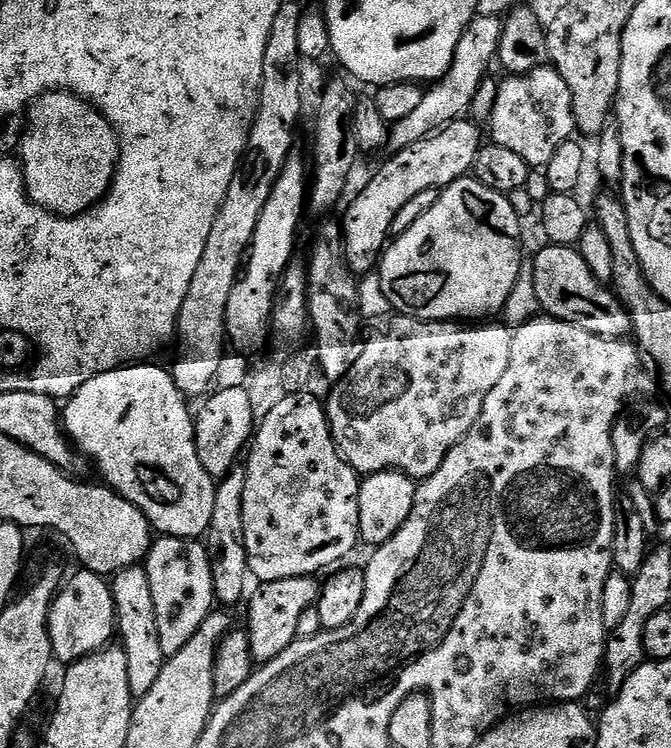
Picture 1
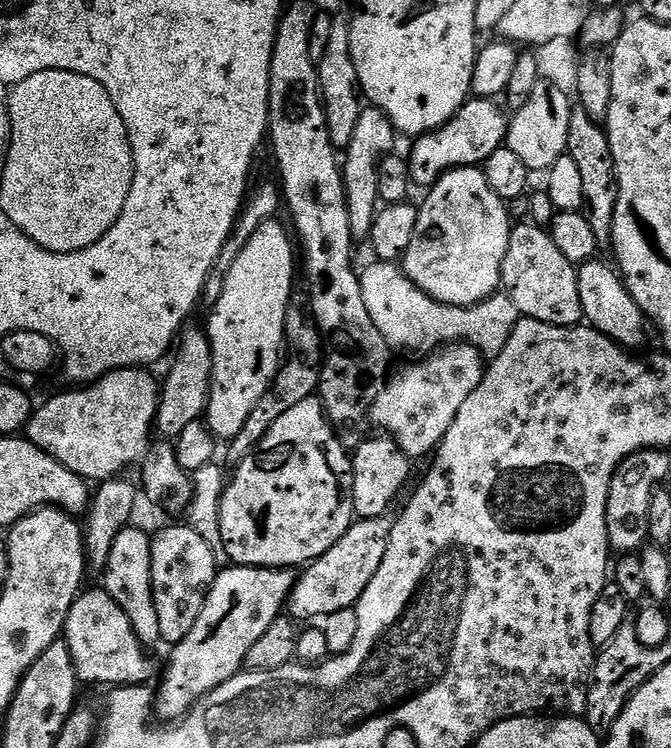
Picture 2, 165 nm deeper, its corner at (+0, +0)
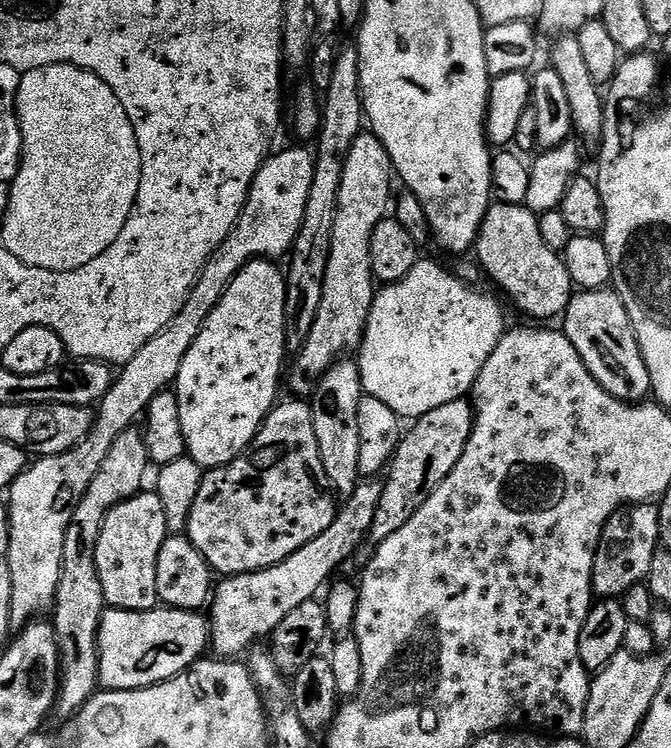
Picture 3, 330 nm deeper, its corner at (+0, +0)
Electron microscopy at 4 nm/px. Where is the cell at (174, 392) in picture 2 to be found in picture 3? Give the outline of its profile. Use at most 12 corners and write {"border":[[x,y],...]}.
{"border":[[136,426],[114,438],[62,546],[50,616],[60,651],[57,717],[100,688],[106,605],[98,538],[140,495],[150,461]]}

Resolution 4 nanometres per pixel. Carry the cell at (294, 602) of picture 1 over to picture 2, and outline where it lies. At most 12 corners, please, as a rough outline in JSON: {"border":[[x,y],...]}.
{"border":[[357,519],[299,573],[287,615],[316,622],[355,608],[393,521]]}

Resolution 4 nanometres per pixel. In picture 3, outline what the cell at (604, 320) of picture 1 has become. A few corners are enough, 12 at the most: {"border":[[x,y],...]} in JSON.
{"border":[[493,203],[474,245],[488,276],[536,322],[574,285],[537,213]]}

